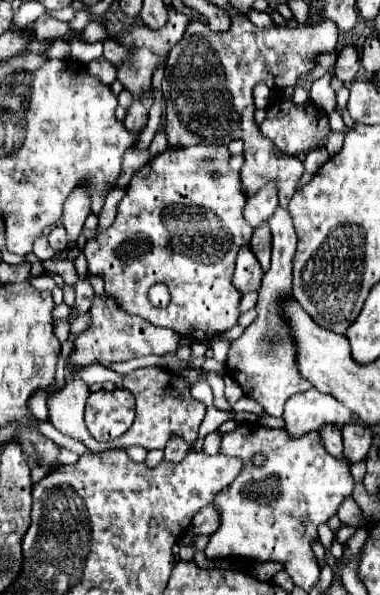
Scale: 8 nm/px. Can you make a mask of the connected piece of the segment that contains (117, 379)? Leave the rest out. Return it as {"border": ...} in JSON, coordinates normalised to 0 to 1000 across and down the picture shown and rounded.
{"border":[[[245,612],[245,615],[234,615],[234,618],[224,618],[218,625],[208,625],[203,629],[187,629],[168,639],[171,645],[179,645],[197,634],[218,635],[229,645],[255,645],[255,642],[297,642],[297,645],[308,645],[308,649],[318,649],[318,629],[308,629],[308,625],[292,625],[292,622],[282,622],[276,615],[266,615],[266,612]]]}

